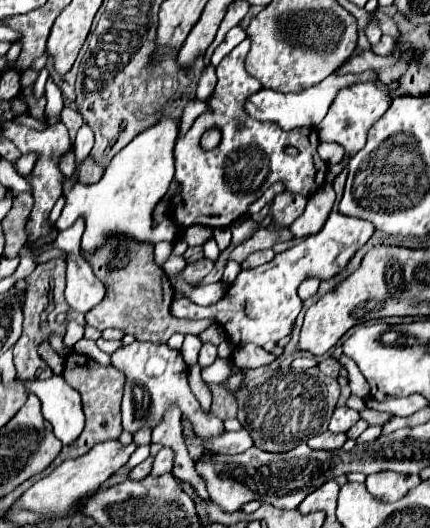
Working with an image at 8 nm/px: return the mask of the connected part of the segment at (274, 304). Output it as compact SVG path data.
M332 211L320 233L300 239L298 245L286 249L284 253L278 253L266 265L240 271L236 283L218 303L200 307L188 299L174 299L170 307L172 315L178 319L212 319L214 323L222 325L234 345L254 343L262 347L268 341L280 341L282 337L290 335L292 325L300 313L302 301L298 297L298 285L302 283L302 279L308 275L316 275L318 279L336 275L346 267L350 257L372 237L372 233L374 225L370 221L344 217L342 213Z

